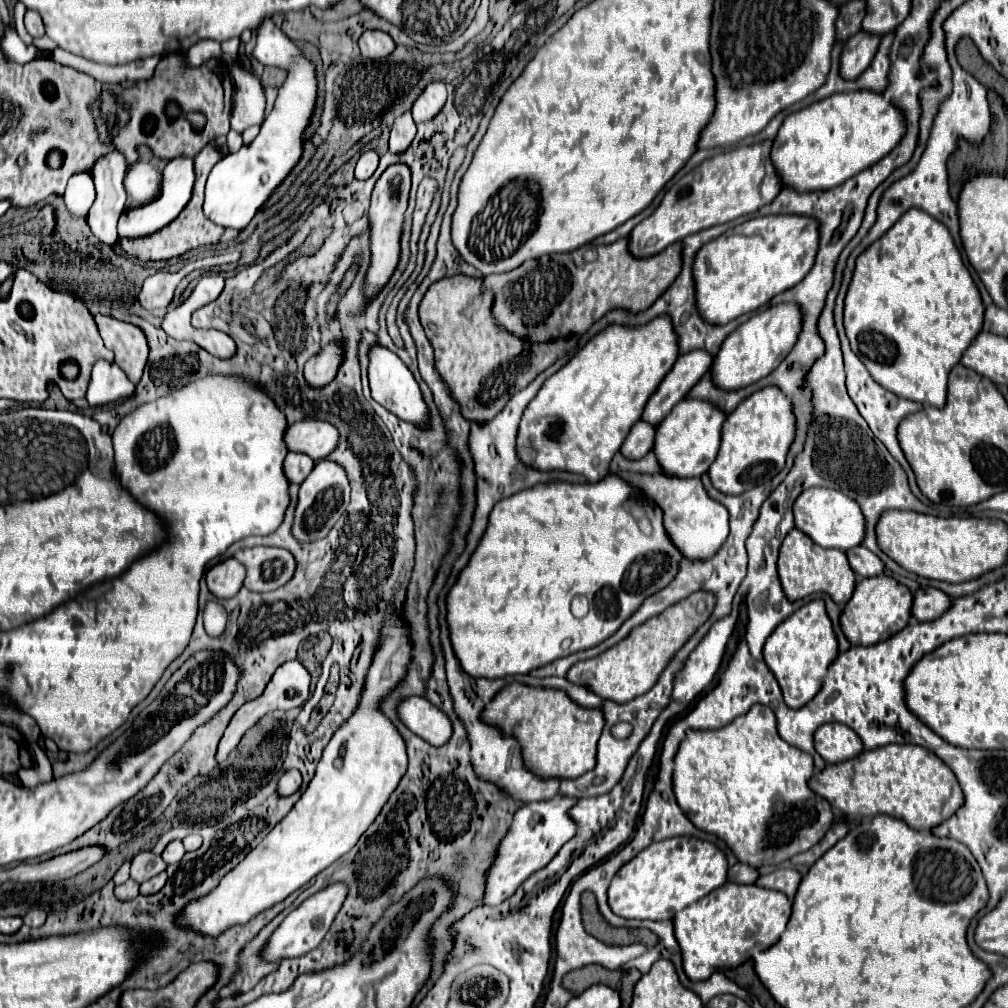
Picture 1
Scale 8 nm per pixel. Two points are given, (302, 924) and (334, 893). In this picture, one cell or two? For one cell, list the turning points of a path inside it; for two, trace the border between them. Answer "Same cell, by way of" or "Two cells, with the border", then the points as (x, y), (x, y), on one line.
Same cell, by way of (319, 911)

